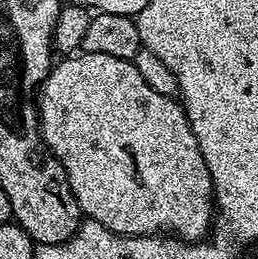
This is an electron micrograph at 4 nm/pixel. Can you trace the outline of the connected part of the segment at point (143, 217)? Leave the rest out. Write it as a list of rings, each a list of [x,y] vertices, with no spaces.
[[[84,51],[60,60],[39,89],[39,126],[48,150],[65,166],[80,213],[118,236],[166,234],[188,242],[204,239],[213,228],[215,188],[182,103],[152,90],[130,60]]]

